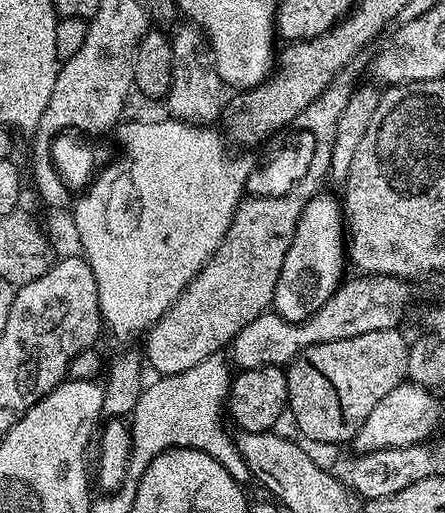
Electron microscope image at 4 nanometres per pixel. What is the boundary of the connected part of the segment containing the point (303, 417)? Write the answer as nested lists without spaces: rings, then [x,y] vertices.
[[[398,328],[372,330],[372,334],[356,334],[356,338],[340,338],[340,342],[320,342],[299,352],[285,369],[288,382],[288,410],[294,415],[299,433],[305,439],[328,442],[339,446],[349,445],[354,435],[368,422],[368,414],[384,394],[396,390],[406,379],[410,345]]]

